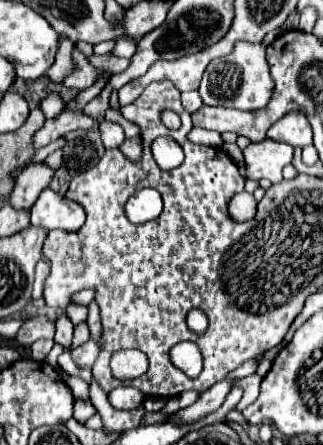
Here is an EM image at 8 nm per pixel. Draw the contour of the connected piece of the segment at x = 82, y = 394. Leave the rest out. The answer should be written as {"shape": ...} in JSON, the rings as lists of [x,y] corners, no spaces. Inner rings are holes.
{"shape":[[[70,376],[66,384],[75,399],[90,401],[89,386],[82,378]]]}

